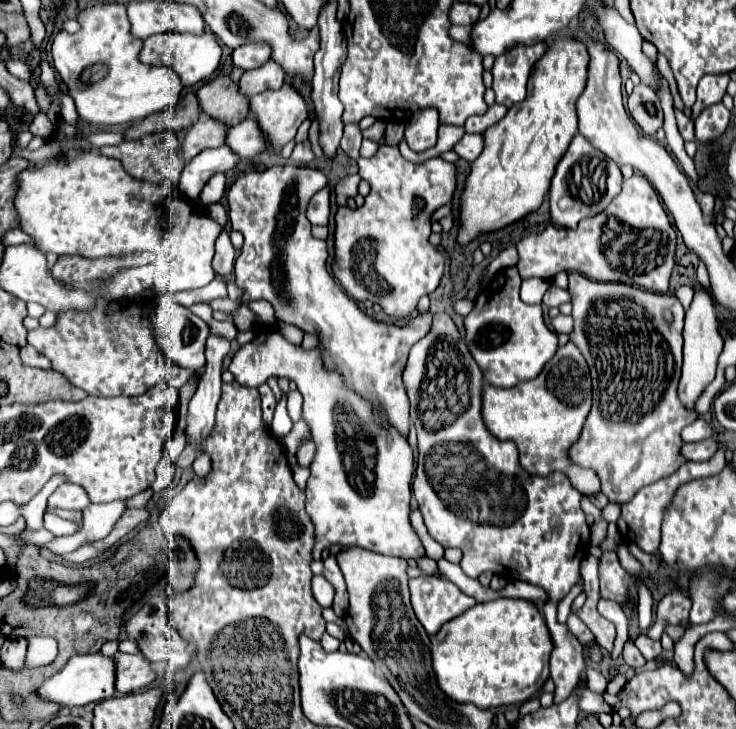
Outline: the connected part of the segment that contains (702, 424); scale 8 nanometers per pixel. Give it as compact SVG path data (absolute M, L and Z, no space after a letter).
M696 420L682 430L684 442L698 442L698 440L706 440L710 436L712 436L712 432L710 432L710 424L706 420Z

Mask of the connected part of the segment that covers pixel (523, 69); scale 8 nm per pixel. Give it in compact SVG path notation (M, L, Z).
M538 42L532 46L516 46L510 52L496 58L492 76L492 90L496 94L496 102L510 108L526 98L526 82L532 66L540 56L548 50L550 42Z

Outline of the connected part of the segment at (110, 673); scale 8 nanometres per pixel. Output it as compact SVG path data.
M82 654L70 658L70 662L58 670L50 680L42 682L36 690L36 696L46 702L56 702L62 708L74 708L74 706L86 706L90 702L100 702L114 696L114 660L108 656L96 654Z

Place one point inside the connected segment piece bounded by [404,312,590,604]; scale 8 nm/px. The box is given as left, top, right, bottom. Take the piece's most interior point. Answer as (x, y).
(532, 529)

